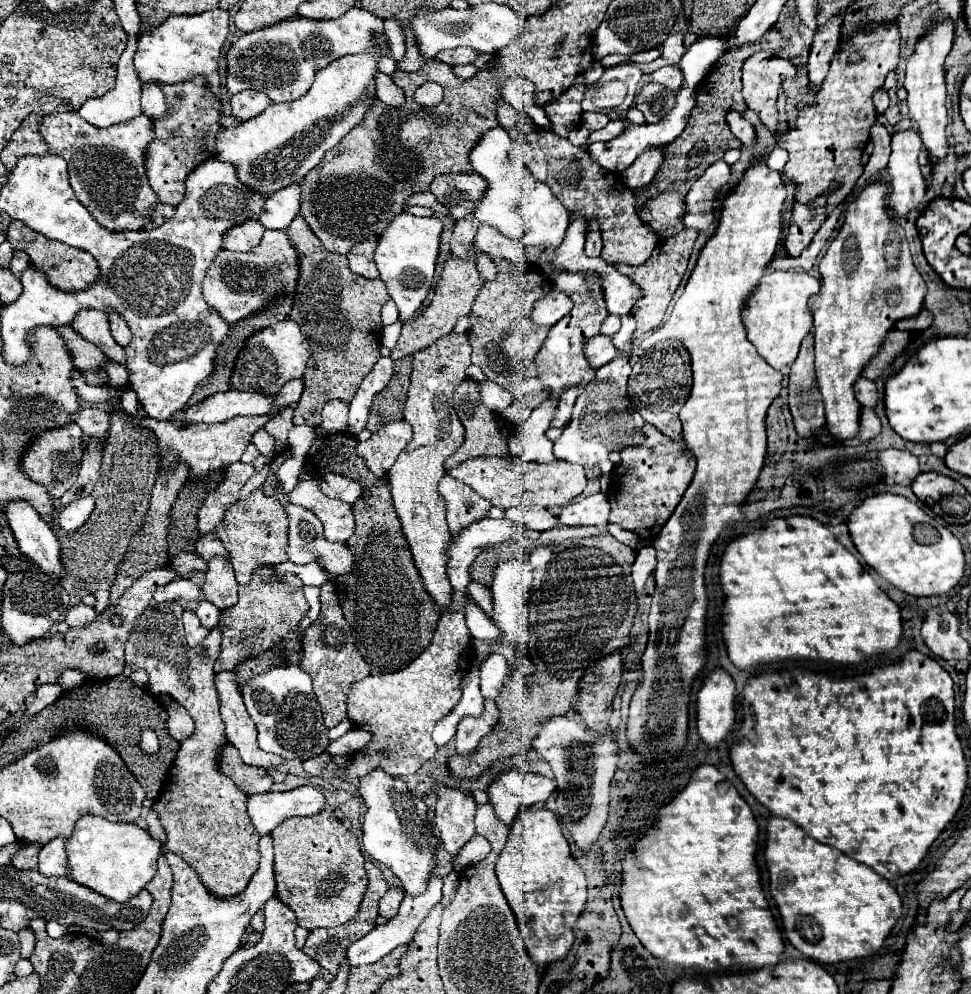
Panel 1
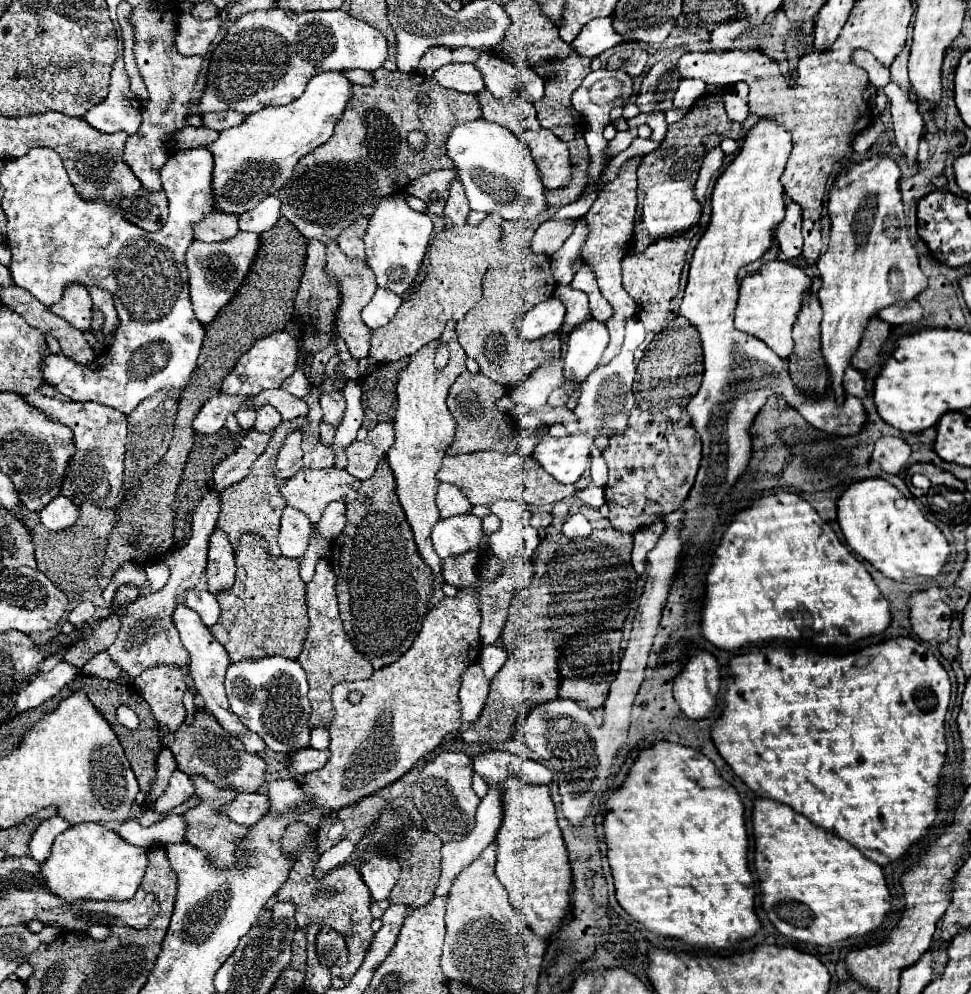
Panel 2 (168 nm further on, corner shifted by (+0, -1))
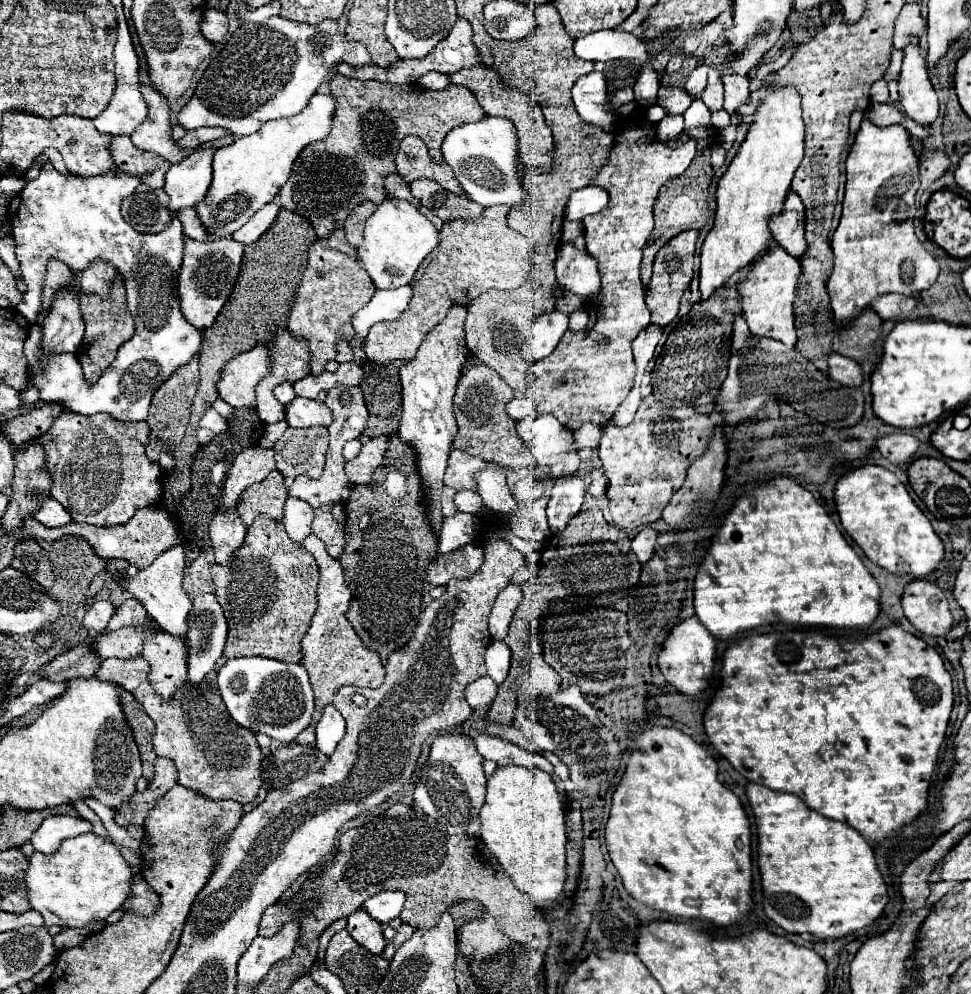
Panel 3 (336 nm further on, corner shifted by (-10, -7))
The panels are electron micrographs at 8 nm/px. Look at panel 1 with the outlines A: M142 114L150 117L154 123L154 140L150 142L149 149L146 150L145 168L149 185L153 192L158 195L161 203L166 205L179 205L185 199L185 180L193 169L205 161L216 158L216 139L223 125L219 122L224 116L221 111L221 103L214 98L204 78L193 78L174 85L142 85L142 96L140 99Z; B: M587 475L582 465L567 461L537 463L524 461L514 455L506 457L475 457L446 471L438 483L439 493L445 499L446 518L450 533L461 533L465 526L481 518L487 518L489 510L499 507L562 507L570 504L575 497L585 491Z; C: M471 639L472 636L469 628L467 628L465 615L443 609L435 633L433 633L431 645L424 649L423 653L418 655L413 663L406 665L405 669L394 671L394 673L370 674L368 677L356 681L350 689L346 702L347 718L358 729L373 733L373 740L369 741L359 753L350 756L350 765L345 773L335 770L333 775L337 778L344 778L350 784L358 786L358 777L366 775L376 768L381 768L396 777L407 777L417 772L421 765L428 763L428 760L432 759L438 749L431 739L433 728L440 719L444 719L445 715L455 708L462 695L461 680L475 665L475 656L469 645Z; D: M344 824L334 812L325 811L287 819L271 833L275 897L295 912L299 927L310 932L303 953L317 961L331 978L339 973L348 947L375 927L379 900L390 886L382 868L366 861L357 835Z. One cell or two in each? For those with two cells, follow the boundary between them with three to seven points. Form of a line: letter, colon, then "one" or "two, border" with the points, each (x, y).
A: two, border (160, 86), (159, 88), (164, 95), (167, 106), (164, 115), (153, 120)
B: two, border (446, 474), (465, 482), (494, 506)
C: one
D: two, border (366, 861), (363, 865), (366, 889), (353, 916), (336, 926), (315, 927), (309, 931)

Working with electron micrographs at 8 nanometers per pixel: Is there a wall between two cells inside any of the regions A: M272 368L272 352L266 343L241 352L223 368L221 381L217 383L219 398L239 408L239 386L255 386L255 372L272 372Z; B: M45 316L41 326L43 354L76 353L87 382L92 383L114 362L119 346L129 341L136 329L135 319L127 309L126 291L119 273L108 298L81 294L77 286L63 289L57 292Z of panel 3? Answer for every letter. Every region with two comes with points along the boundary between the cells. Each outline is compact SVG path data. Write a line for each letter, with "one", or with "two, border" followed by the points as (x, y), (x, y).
A: one
B: two, border (81, 294), (78, 297), (78, 302), (85, 329), (79, 346), (75, 350), (76, 352)

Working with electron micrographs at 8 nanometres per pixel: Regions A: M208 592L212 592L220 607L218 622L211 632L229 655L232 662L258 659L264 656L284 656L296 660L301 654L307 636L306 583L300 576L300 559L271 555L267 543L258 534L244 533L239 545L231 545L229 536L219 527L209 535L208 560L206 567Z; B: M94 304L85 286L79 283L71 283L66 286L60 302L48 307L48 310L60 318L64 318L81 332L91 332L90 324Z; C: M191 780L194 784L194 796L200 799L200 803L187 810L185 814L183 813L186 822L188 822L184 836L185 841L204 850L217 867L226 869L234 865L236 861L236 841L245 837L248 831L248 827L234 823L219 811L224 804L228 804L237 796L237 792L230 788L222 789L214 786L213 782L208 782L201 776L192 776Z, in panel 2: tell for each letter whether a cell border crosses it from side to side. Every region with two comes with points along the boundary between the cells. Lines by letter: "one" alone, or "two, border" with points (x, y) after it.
A: two, border (234, 547), (234, 582), (215, 595)
B: one
C: one

